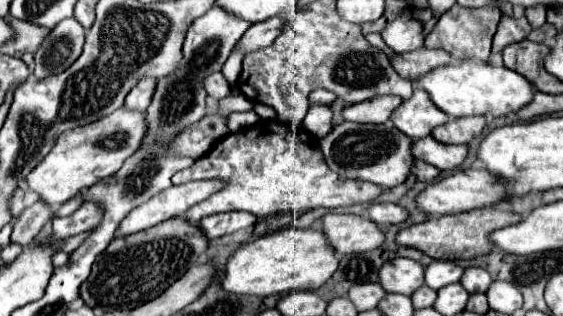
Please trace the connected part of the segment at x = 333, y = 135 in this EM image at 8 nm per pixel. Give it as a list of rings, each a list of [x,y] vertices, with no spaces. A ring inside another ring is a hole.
[[[343,122],[335,126],[325,138],[319,140],[319,148],[325,156],[327,166],[339,174],[339,178],[351,180],[367,180],[385,188],[393,188],[401,184],[409,172],[411,164],[415,162],[409,156],[411,138],[401,134],[391,122],[385,124],[355,124]]]

